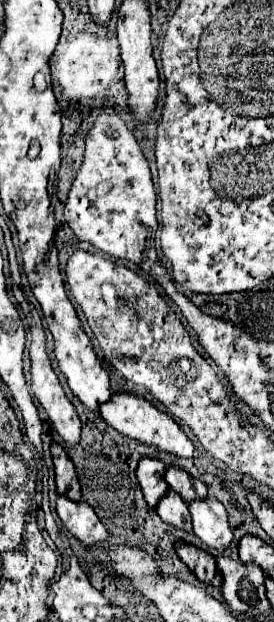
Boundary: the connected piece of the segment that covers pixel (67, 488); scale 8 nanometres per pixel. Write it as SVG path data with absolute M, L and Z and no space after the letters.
M52 444L52 460L54 460L54 468L56 468L58 494L66 496L68 500L82 500L80 482L76 478L74 464L72 464L72 460L68 458L68 454L62 446Z

